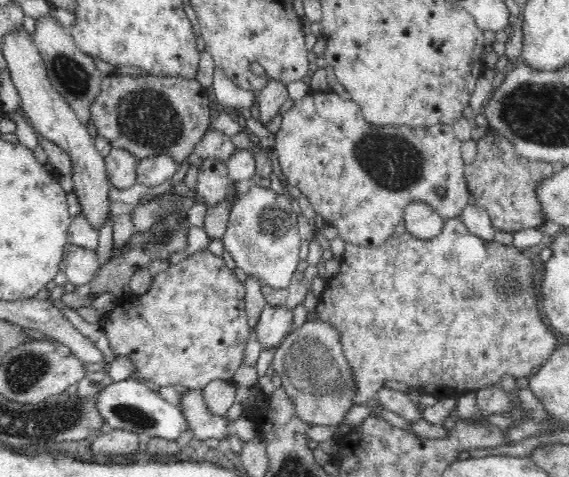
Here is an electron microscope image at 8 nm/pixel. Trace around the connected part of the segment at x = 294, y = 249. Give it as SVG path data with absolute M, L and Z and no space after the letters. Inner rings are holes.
M255 186L234 202L228 217L228 226L221 240L224 250L232 256L236 268L242 269L247 276L257 277L264 286L286 288L292 274L297 271L300 262L300 243L303 241L299 235L297 214L292 208L290 198L278 195L270 188Z

